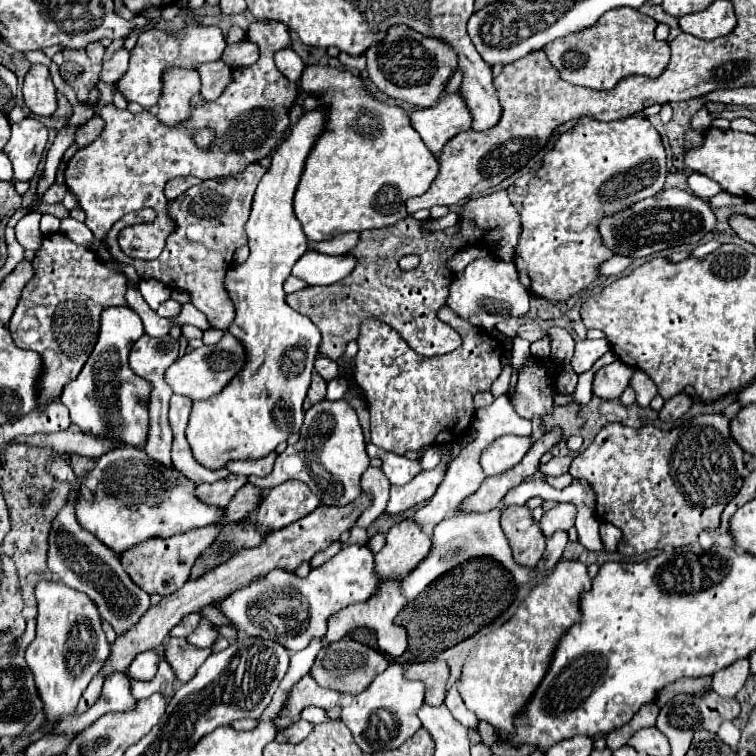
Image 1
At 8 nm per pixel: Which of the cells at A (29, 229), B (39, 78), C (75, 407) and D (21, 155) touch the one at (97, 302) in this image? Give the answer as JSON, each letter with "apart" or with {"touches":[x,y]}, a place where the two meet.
{"A":{"touches":[40,244]},"B":"apart","C":{"touches":[93,347]},"D":"apart"}

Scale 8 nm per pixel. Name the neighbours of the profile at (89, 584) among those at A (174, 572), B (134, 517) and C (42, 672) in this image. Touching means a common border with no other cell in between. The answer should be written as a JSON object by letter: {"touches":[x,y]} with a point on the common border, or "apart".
{"A":{"touches":[131,577]},"B":{"touches":[92,533]},"C":{"touches":[83,593]}}

